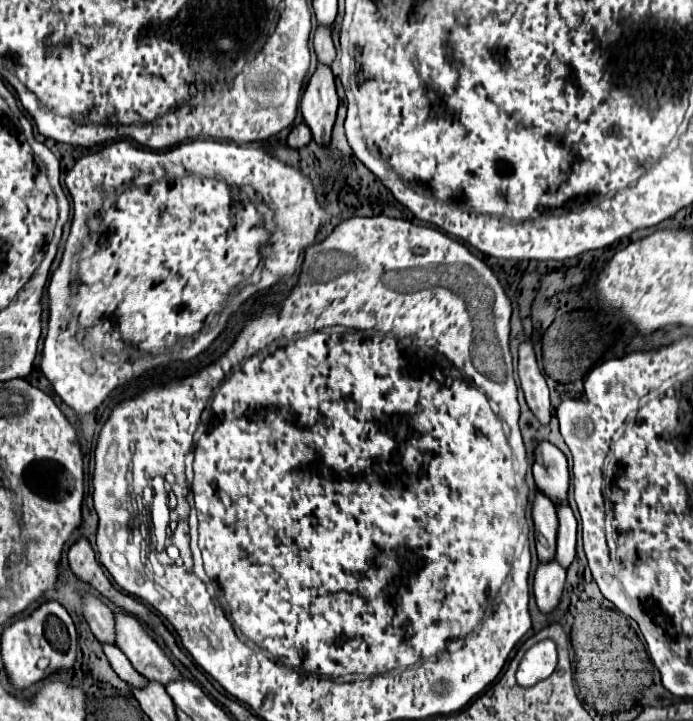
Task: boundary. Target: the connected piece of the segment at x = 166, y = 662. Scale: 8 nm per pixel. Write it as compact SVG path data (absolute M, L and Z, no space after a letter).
M114 612L114 630L116 646L126 654L126 658L142 676L152 678L164 686L168 680L180 678L176 666L132 614Z

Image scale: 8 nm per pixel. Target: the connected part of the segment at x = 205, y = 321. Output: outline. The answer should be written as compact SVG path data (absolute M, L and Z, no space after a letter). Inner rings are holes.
M209 138L209 139L206 139L206 140L203 140L203 141L201 141L201 140L194 140L194 141L190 141L190 142L187 142L187 143L182 143L182 144L180 144L180 145L179 145L179 146L176 146L176 147L174 147L174 148L172 148L172 149L170 149L170 150L166 150L166 152L152 152L152 150L148 150L148 149L144 149L144 148L138 148L138 146L136 146L136 145L135 145L135 144L134 144L134 143L133 143L133 142L132 142L132 141L130 141L130 140L128 140L128 139L120 139L120 140L116 140L116 142L112 142L112 144L108 144L108 146L104 146L104 148L102 148L102 150L98 150L98 152L92 152L92 154L86 154L86 156L82 156L82 158L78 158L78 160L76 160L76 164L74 164L74 166L72 166L72 170L70 170L70 172L68 172L68 174L66 174L66 186L68 186L68 190L70 190L70 196L71 196L71 198L72 198L72 202L74 202L74 218L72 218L72 223L71 223L71 231L70 231L70 234L69 234L69 236L68 236L68 239L67 239L67 241L66 241L66 245L65 245L65 248L64 248L64 252L63 252L63 255L62 255L62 259L61 259L61 262L60 262L60 266L59 266L59 267L58 267L58 268L57 268L57 269L56 269L56 270L55 270L55 271L54 271L54 272L53 272L53 274L52 274L52 276L51 276L51 278L50 278L50 282L49 282L49 285L48 285L48 290L47 290L47 292L48 292L48 300L50 300L50 318L48 318L48 331L47 331L47 334L46 334L46 338L44 338L44 346L42 346L42 360L40 360L40 370L42 370L42 374L44 374L44 376L46 376L46 378L48 378L48 382L50 382L50 384L52 384L52 388L54 388L54 392L56 392L56 394L58 394L58 396L60 396L60 398L62 398L62 402L64 402L64 404L68 404L68 406L70 406L70 408L72 408L72 410L74 410L74 412L76 412L76 414L78 414L78 416L86 416L86 414L90 414L90 412L94 412L94 410L96 410L96 408L98 408L98 406L100 406L100 404L102 404L102 402L104 402L104 400L106 400L106 398L108 398L108 396L110 396L110 392L112 392L112 390L114 390L114 388L118 388L118 386L122 386L122 384L126 384L126 382L130 382L130 380L134 380L134 378L138 378L138 376L142 376L142 374L144 374L144 370L148 370L148 368L146 368L146 366L140 366L140 364L134 364L134 362L132 362L132 360L128 360L128 362L120 362L120 359L121 359L121 358L123 358L123 359L127 359L127 357L123 357L123 355L122 355L122 354L128 354L128 352L130 352L130 344L134 344L134 346L136 346L136 348L138 348L138 349L135 349L135 348L133 348L133 350L132 350L132 351L131 351L131 355L130 355L130 358L132 358L132 359L133 359L133 360L136 360L136 359L138 359L138 358L139 358L139 357L141 357L141 356L144 356L144 354L142 354L142 352L146 352L146 354L148 354L148 356L150 356L150 354L152 354L152 368L156 368L156 366L160 366L160 364L164 364L164 362L166 362L166 360L168 360L168 362L170 362L170 360L178 360L178 361L180 361L180 362L186 362L186 361L189 361L189 360L191 360L191 359L193 359L193 358L195 358L195 357L197 357L197 356L198 356L198 354L202 354L202 352L206 352L206 350L208 350L208 346L210 346L210 344L212 344L212 342L214 342L214 340L216 340L216 338L217 338L217 337L218 337L218 335L219 335L219 334L221 334L221 332L222 332L222 331L223 331L223 330L224 330L224 329L225 329L225 327L226 327L226 325L227 325L227 324L228 324L228 322L229 322L229 321L230 321L230 320L231 320L231 319L232 319L232 315L233 315L233 314L234 314L234 306L240 306L240 303L244 303L244 302L245 302L245 301L247 301L247 300L248 300L248 299L249 299L249 298L250 298L250 297L251 297L251 296L254 296L254 295L255 295L255 294L258 294L258 293L261 293L261 292L264 292L264 290L265 290L265 291L268 291L268 290L270 290L270 289L272 289L272 288L273 288L273 287L274 287L274 286L275 286L275 285L276 285L276 284L277 284L277 283L278 283L278 282L279 282L279 281L280 281L280 280L282 280L282 278L288 278L288 276L294 276L294 274L296 274L296 273L297 273L297 272L298 272L298 270L299 270L299 269L298 269L298 266L299 266L299 265L298 265L298 258L300 258L300 254L302 254L302 252L304 252L304 250L306 250L306 248L308 248L308 246L312 246L312 244L314 244L314 242L316 242L316 238L318 238L318 232L320 232L320 226L322 226L322 218L324 218L324 210L322 210L322 206L320 206L320 202L318 202L318 198L316 198L316 190L314 190L314 186L312 186L312 180L310 180L310 178L308 178L308 176L306 176L306 174L302 174L302 172L300 172L300 170L298 170L298 168L296 168L296 166L292 166L292 164L288 164L288 162L282 162L282 160L278 160L278 158L274 158L274 156L270 156L270 154L268 154L268 152L264 152L264 150L262 150L262 148L254 148L254 146L244 146L244 144L236 144L236 142L217 142L217 141L215 141L215 140L213 140L213 139L211 139L211 138ZM240 186L252 186L252 188L254 188L254 190L256 190L256 194L258 194L258 196L260 196L260 198L262 198L262 200L264 200L264 204L268 204L268 206L270 206L270 208L272 208L272 210L274 210L274 212L276 212L276 224L278 224L278 232L276 232L276 236L274 236L274 234L270 234L270 232L268 232L268 228L264 228L264 224L262 224L262 214L260 214L260 212L258 212L258 210L256 210L256 206L254 206L254 204L252 204L252 202L250 202L250 200L248 200L248 202L246 202L246 200L236 200L236 196L238 196L238 194L236 194L236 192L240 192L240 190L238 190L238 188L240 188ZM108 196L110 196L110 200L112 200L112 204L110 204L110 206L108 206L108 208L104 208L104 204L102 204L102 202L104 202L104 200L106 200L106 198L108 198ZM260 262L262 262L262 263L263 263L263 271L262 271L262 277L261 277L261 280L260 280L260 281L259 281L259 282L258 282L258 283L256 283L256 284L252 284L252 283L250 283L250 284L247 284L247 285L245 285L245 286L244 286L244 284L246 284L246 280L248 280L248 282L250 282L250 276L252 276L252 274L254 274L254 272L256 272L256 268L258 268L258 266L260 266Z

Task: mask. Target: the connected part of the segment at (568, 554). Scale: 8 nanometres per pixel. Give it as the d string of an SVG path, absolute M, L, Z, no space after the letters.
M568 502L556 504L558 512L558 548L556 548L556 558L560 564L566 568L572 564L574 554L576 554L576 518L574 512L570 510Z

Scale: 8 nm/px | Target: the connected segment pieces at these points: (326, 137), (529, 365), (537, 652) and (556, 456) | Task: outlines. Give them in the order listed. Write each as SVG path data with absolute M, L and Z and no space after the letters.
M318 64L316 72L312 74L312 78L302 94L302 102L300 102L304 122L312 130L312 138L318 144L330 142L336 108L338 108L338 96L336 96L336 88L334 88L332 70L324 64Z
M528 338L518 346L518 356L520 356L518 376L520 376L520 386L524 390L526 402L528 402L530 410L534 412L534 416L542 424L548 424L550 416L552 416L552 406L550 406L550 398L548 398L548 384L546 384L546 376L538 368L532 342Z
M546 638L534 644L522 658L516 680L520 686L532 686L544 678L548 678L556 668L556 644Z
M540 442L534 452L532 464L536 486L552 500L560 502L566 500L568 492L568 462L566 456L550 442Z

